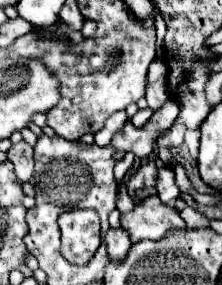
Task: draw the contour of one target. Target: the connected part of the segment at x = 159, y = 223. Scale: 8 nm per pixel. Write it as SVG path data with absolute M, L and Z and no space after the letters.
M148 197L144 203L136 205L130 213L122 215L122 229L128 231L130 241L138 243L144 239L158 241L172 229L184 229L180 213L164 205L158 197Z

